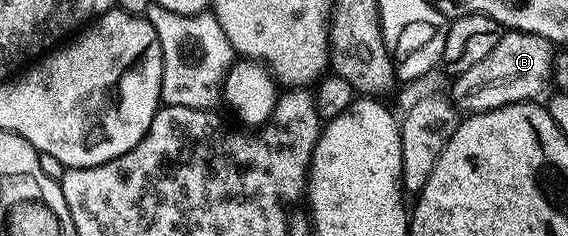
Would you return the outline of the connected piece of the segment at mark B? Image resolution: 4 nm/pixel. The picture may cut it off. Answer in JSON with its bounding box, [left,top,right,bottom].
[448,30,552,116]

